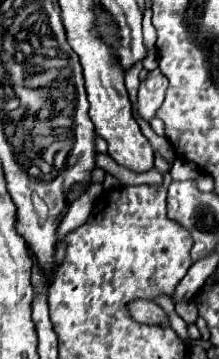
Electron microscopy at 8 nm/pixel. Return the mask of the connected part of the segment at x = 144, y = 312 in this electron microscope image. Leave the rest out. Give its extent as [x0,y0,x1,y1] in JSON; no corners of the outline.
[131,300,169,326]

